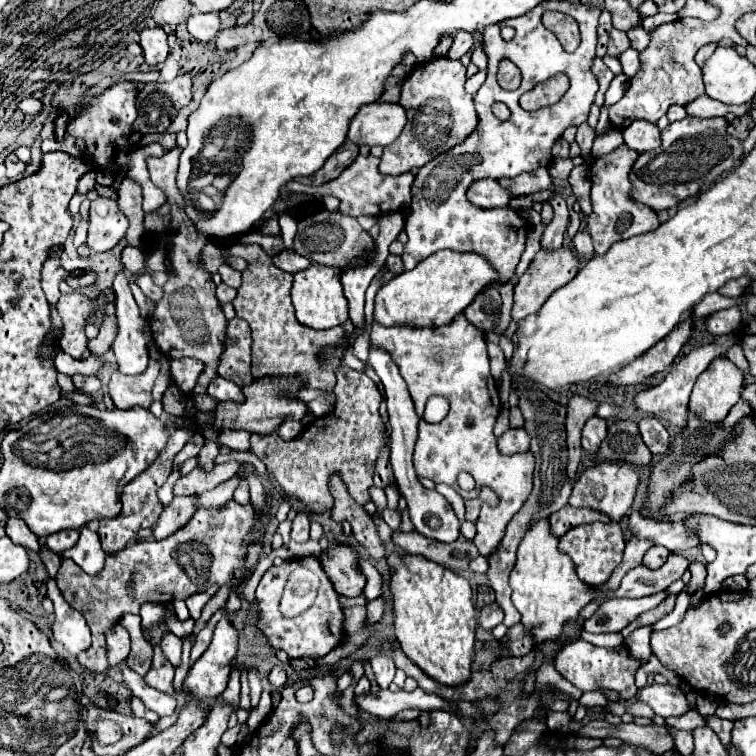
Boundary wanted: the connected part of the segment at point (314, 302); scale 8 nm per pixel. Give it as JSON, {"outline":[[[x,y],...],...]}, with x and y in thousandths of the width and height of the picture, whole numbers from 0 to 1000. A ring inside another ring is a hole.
{"outline":[[[410,349],[405,357],[397,357],[389,362],[386,402],[397,429],[415,437],[434,437],[460,423],[460,399],[452,389],[450,365],[452,365],[452,354],[423,352],[423,349]]]}

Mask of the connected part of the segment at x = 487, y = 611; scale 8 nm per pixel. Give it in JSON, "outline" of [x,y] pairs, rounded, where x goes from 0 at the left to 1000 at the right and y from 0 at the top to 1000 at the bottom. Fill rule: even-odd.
{"outline":[[[656,796],[640,802],[635,807],[635,817],[632,817],[632,825],[640,831],[640,833],[651,833],[653,828],[659,828],[661,823],[667,820],[667,810],[661,807],[661,802]]]}

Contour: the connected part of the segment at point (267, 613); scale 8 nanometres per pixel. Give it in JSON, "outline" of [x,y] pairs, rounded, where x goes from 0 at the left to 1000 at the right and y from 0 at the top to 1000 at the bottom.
{"outline":[[[399,735],[394,741],[397,741],[397,749],[410,751],[426,767],[426,775],[423,775],[421,788],[418,788],[418,799],[389,817],[373,815],[368,802],[370,802],[378,765],[386,754],[386,743],[376,743],[373,749],[360,749],[347,762],[347,767],[339,778],[339,796],[341,796],[341,825],[339,828],[362,860],[376,860],[384,870],[415,870],[415,873],[421,873],[421,870],[429,870],[434,862],[439,862],[455,847],[455,810],[452,810],[452,802],[447,796],[447,783],[442,780],[437,765],[431,762],[423,741],[418,735]]]}

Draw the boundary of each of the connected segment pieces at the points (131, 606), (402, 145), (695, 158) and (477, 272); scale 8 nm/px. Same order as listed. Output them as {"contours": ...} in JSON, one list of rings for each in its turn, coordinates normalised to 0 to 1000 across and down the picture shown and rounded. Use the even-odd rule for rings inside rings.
{"contours":[[[[304,661],[296,672],[280,677],[259,677],[251,690],[217,714],[190,714],[169,720],[153,735],[143,735],[132,762],[116,762],[93,741],[82,741],[74,770],[87,796],[111,812],[122,833],[122,854],[103,865],[103,876],[119,889],[138,889],[143,873],[138,868],[138,836],[159,823],[161,812],[183,812],[185,799],[206,796],[220,799],[230,791],[249,791],[259,783],[270,783],[278,775],[304,775],[304,791],[299,807],[317,807],[315,775],[320,765],[310,762],[310,754],[325,749],[325,722],[349,717],[354,696],[354,677],[341,680],[333,667],[315,667]]],[[[577,77],[574,82],[563,82],[558,87],[550,87],[540,106],[534,108],[532,116],[532,130],[529,138],[540,148],[540,164],[534,167],[532,177],[524,183],[524,188],[513,190],[508,196],[508,204],[503,209],[503,228],[526,233],[532,228],[542,228],[548,222],[558,222],[569,212],[574,212],[579,204],[593,201],[611,185],[616,185],[630,164],[630,143],[624,127],[614,119],[616,108],[616,90],[608,79],[595,79],[595,77]],[[558,148],[558,180],[550,172],[548,175],[548,153]],[[558,185],[558,188],[556,188]]],[[[907,153],[899,161],[889,161],[878,169],[873,196],[852,201],[841,209],[833,225],[836,251],[833,259],[841,267],[860,272],[865,280],[886,278],[921,259],[926,251],[942,246],[952,233],[966,228],[981,209],[981,188],[960,175],[963,161],[958,156],[915,156]]],[[[582,331],[561,341],[548,357],[526,362],[508,376],[497,389],[495,423],[508,431],[542,429],[542,431],[585,431],[598,426],[603,415],[611,415],[624,402],[627,392],[638,384],[659,376],[661,365],[651,349],[627,333]]]]}

